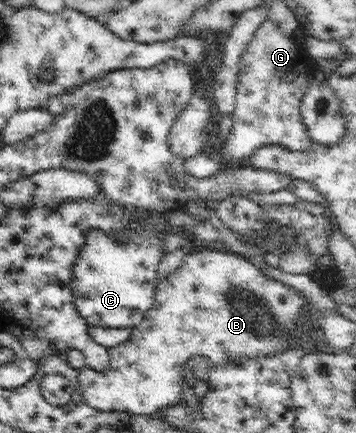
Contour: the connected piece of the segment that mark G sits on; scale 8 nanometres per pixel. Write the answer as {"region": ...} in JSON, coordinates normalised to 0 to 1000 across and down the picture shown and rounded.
{"region":[[[753,44],[722,62],[683,120],[669,141],[663,236],[649,266],[654,289],[624,342],[638,372],[705,360],[716,346],[744,337],[868,349],[882,326],[851,282],[843,242],[890,145],[862,122],[851,88],[806,83],[784,55]]]}

